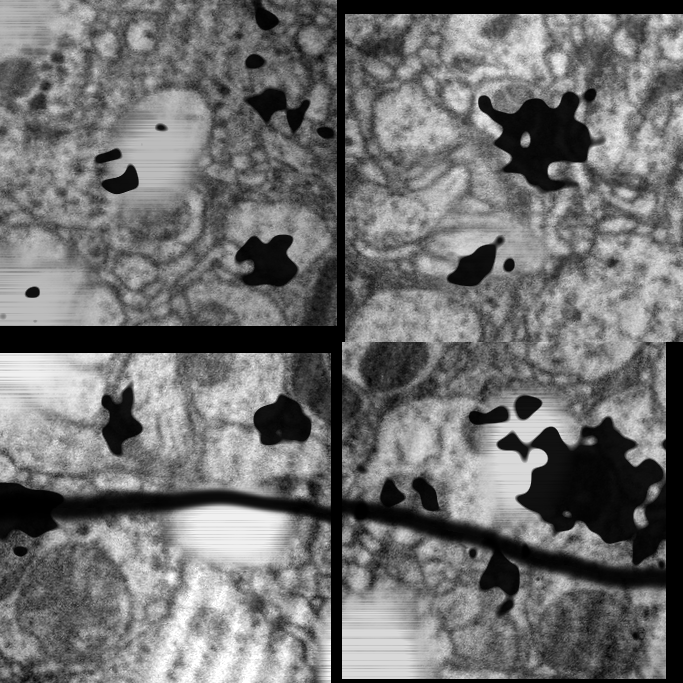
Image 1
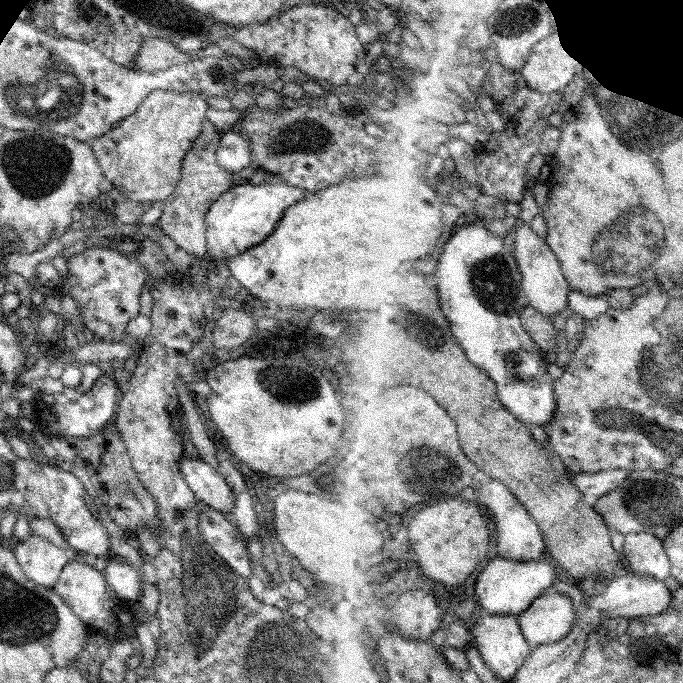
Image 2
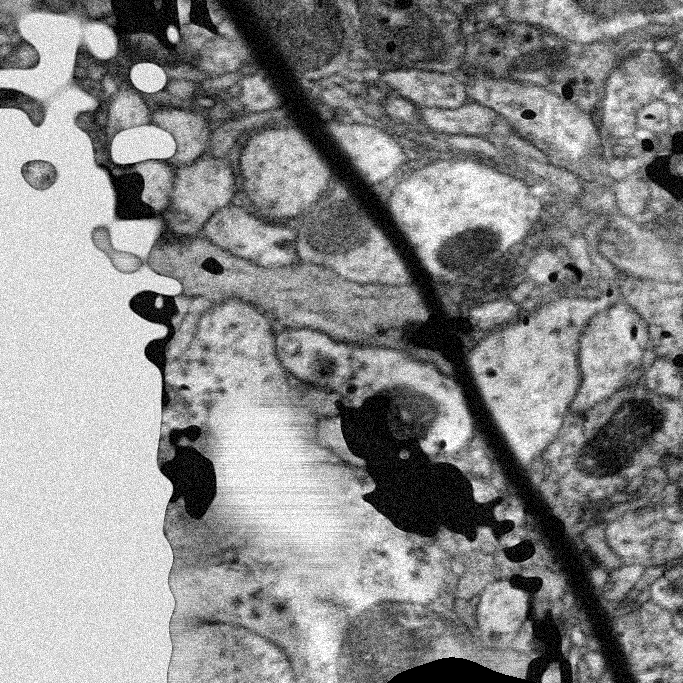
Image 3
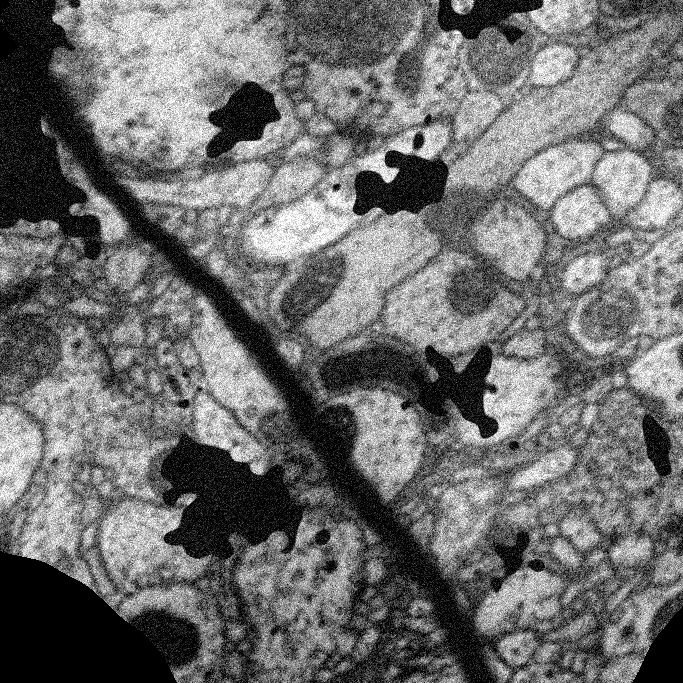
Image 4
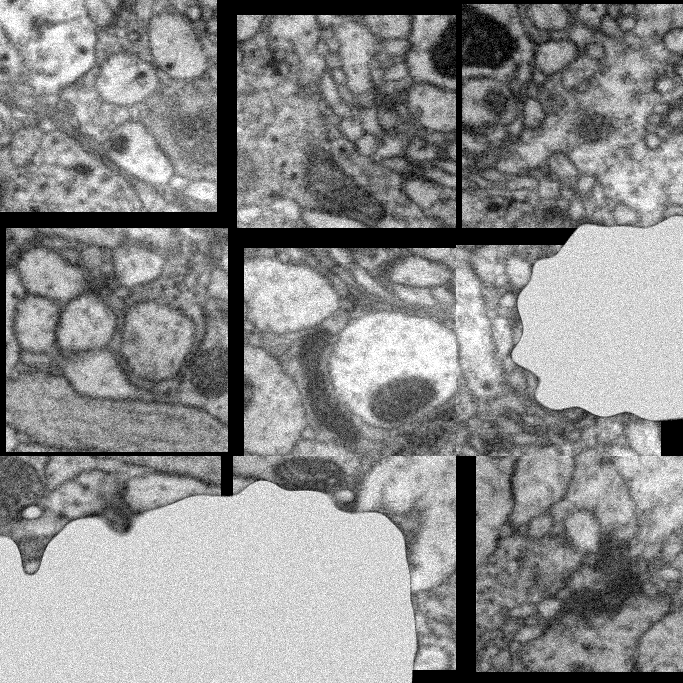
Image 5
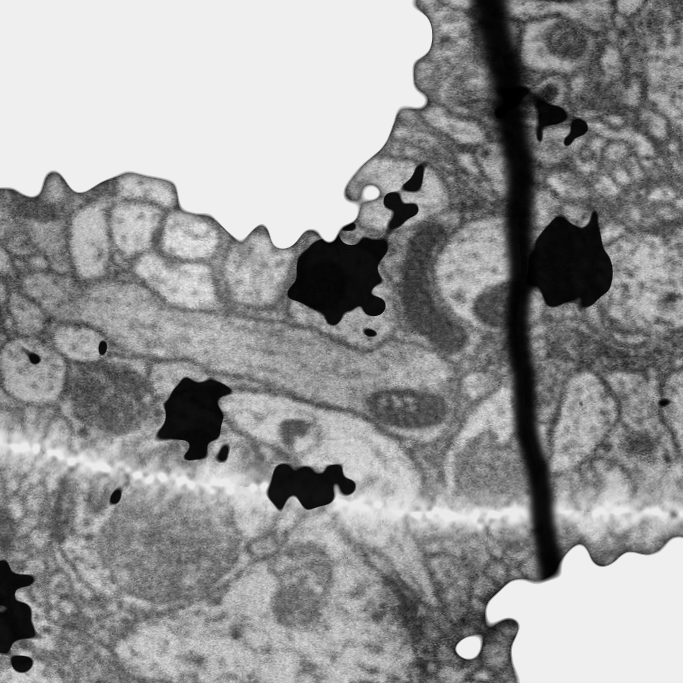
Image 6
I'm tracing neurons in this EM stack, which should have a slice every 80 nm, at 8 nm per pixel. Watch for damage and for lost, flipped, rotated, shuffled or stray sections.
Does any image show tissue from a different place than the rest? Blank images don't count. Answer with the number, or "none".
none

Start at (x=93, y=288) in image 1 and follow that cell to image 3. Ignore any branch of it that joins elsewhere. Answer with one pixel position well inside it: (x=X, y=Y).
(x=201, y=189)

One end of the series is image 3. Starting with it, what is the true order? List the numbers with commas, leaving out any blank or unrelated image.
3, 2, 5, 6, 4, 1

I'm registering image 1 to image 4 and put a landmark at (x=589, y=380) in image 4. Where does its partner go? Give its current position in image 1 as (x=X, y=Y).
(x=218, y=187)

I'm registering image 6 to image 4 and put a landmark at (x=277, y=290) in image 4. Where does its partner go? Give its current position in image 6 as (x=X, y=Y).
(x=420, y=435)

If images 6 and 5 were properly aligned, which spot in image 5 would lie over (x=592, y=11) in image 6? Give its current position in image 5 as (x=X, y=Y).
(x=519, y=76)

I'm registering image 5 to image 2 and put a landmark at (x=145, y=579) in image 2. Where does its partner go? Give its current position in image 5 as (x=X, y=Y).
(x=386, y=152)

